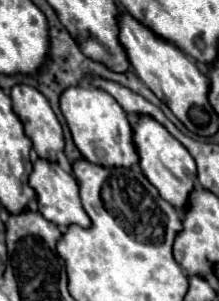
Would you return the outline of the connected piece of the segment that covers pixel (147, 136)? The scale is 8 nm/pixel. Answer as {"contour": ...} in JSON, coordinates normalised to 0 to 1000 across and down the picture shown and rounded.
{"contour":[[[639,389],[630,415],[612,415],[612,475],[639,515],[639,555],[667,575],[676,601],[731,635],[731,648],[831,701],[849,688],[849,661],[868,654],[868,635],[886,628],[895,595],[895,542],[858,495],[804,468],[731,409],[712,409],[694,389]]]}

